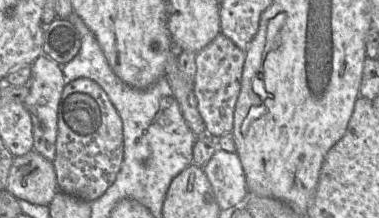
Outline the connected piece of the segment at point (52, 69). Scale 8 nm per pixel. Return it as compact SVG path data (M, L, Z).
M41 54L31 64L31 79L29 81L29 94L23 105L30 114L33 128L33 149L53 162L56 155L56 139L58 131L58 106L66 84L62 66Z

